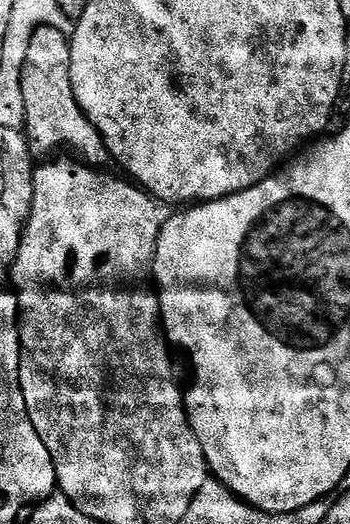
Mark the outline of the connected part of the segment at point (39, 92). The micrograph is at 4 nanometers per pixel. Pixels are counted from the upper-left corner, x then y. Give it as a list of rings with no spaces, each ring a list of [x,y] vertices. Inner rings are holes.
[[[56,24],[39,26],[30,36],[30,49],[26,52],[26,64],[22,68],[22,100],[26,100],[26,116],[24,117],[24,130],[26,137],[33,151],[51,155],[53,152],[60,152],[63,146],[69,146],[87,165],[97,168],[107,167],[110,162],[108,149],[104,146],[104,141],[100,139],[100,134],[90,124],[90,120],[78,108],[78,100],[74,100],[74,88],[70,84],[70,48],[72,43],[67,33],[60,31],[61,27]]]

